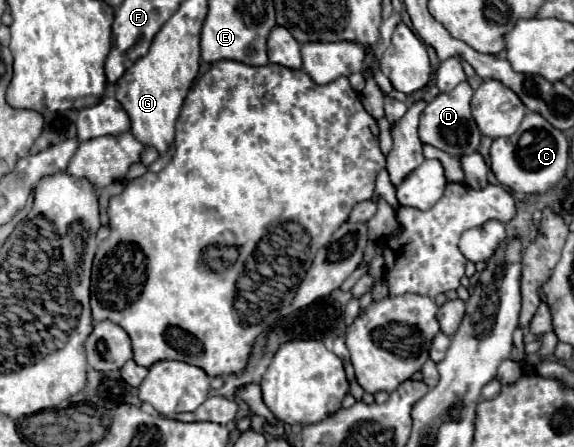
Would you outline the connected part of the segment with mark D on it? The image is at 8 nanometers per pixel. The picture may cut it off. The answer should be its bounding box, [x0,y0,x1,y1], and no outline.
[419,81,481,155]

